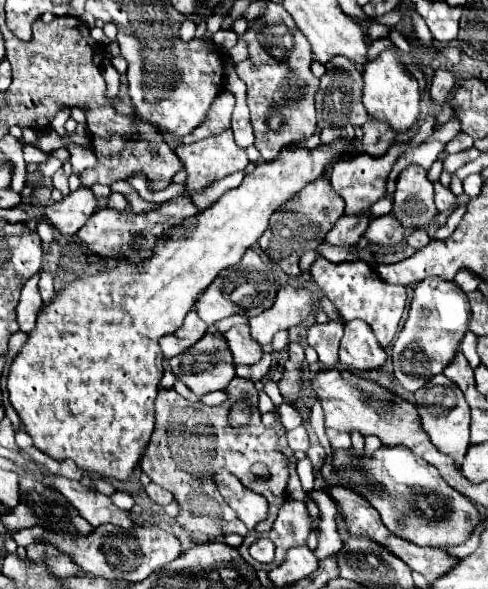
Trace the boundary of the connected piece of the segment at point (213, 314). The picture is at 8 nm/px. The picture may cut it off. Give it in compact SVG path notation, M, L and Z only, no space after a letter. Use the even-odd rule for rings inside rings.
M224 272L200 296L200 300L196 302L196 312L208 326L212 326L218 320L222 320L226 316L232 316L232 314L246 314L246 316L250 316L244 308L232 304L230 298L226 296L226 292L224 292Z

